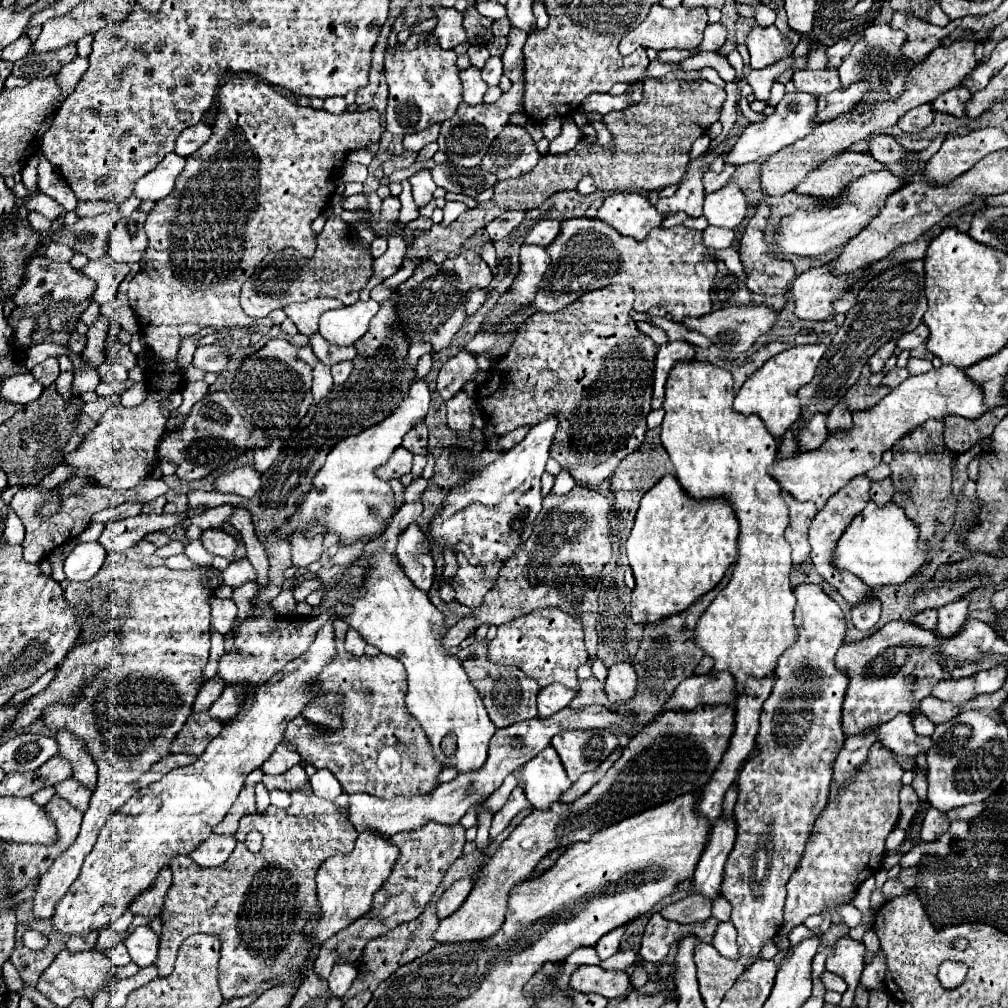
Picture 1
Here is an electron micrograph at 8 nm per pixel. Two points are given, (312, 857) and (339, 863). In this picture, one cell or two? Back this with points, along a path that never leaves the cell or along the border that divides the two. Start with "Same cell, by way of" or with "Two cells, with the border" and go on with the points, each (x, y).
Two cells, with the border (317, 918), (316, 876), (318, 870), (324, 863), (324, 860), (327, 860), (330, 856), (340, 852), (349, 854), (354, 849), (359, 833)

